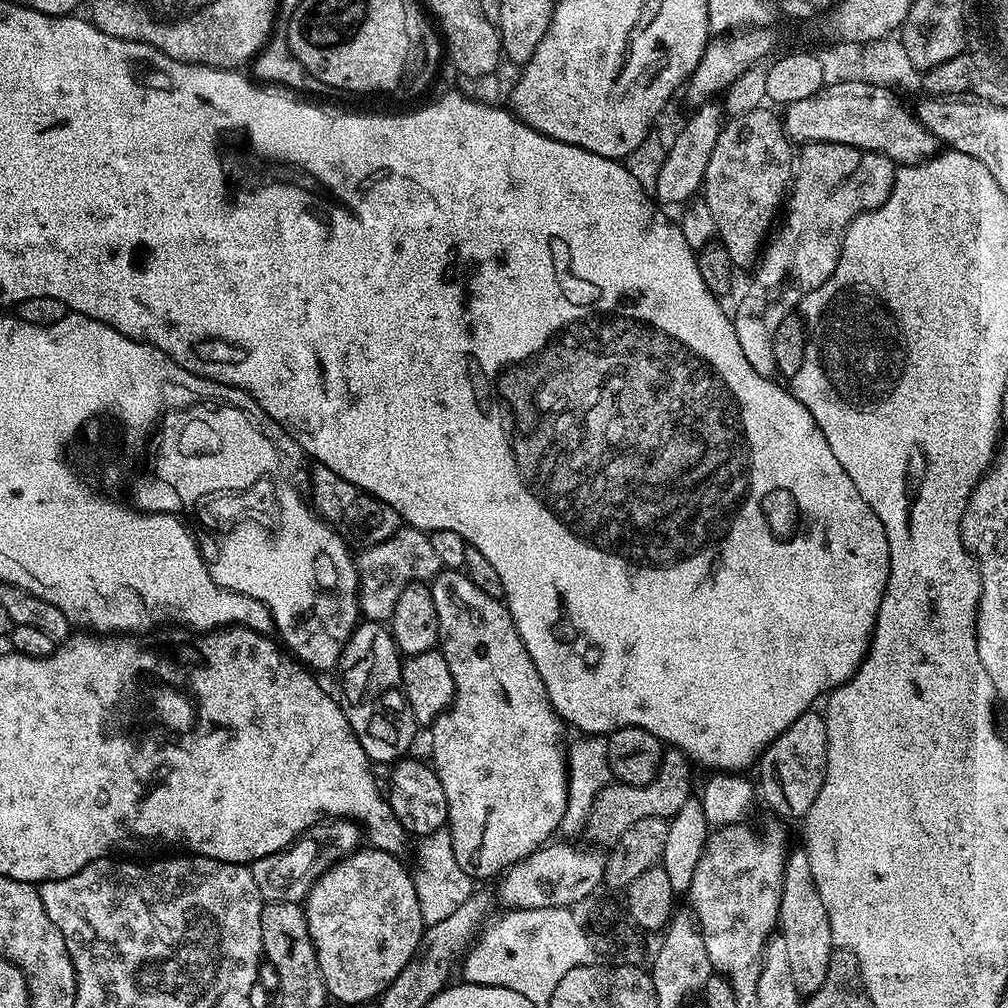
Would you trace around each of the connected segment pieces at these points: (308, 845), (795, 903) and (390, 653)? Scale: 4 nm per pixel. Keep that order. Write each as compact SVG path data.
M325 818L320 823L312 825L287 848L270 854L266 858L252 861L250 867L254 874L254 883L258 885L261 900L273 904L278 902L300 904L307 900L309 890L327 868L332 868L339 860L345 860L351 852L357 851L361 844L362 829L355 820Z
M796 846L789 851L782 878L782 898L778 906L778 934L782 942L786 942L786 958L794 978L794 986L800 991L801 997L813 996L826 982L826 966L830 966L830 954L834 950L830 934L830 918L826 918L826 905L822 903L822 894L818 894L818 886L814 882L814 870L810 866L810 858L803 847Z
M361 623L358 628L358 636L364 640L358 641L359 639L357 639L355 642L349 643L342 657L343 667L348 667L344 672L342 707L358 742L362 742L362 750L366 750L369 760L376 766L380 766L380 764L391 766L397 760L407 757L409 755L408 747L411 746L412 739L415 738L416 731L418 731L416 719L412 716L412 708L408 705L408 698L402 687L402 670L400 669L402 654L396 648L396 644L388 644L388 642L394 642L394 638L385 632L386 628L383 623Z

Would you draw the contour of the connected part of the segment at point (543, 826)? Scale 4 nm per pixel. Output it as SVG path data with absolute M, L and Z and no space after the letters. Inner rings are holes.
M441 570L430 581L430 587L434 606L438 610L438 626L440 627L438 648L446 658L446 666L450 666L450 674L454 678L454 686L456 687L456 698L452 701L452 707L430 725L430 732L432 732L430 762L436 769L438 782L442 782L442 790L446 790L446 802L448 803L446 829L452 836L454 858L457 859L458 866L473 881L480 882L485 877L494 877L496 872L503 873L522 858L526 858L532 852L543 848L555 837L552 835L557 835L563 812L566 810L568 794L568 761L566 759L566 739L564 740L566 725L554 710L554 706L546 694L546 686L542 682L530 654L526 654L526 646L514 626L507 607L497 597L478 590L478 586L474 586L474 582L470 582L470 578L460 570Z

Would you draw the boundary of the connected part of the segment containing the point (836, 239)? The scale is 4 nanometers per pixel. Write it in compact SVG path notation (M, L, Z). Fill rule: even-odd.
M806 144L799 149L794 179L790 184L790 197L786 202L788 218L784 222L784 230L780 238L763 253L755 269L756 277L748 284L748 293L737 302L736 313L733 311L730 316L738 346L742 346L742 355L755 372L769 378L777 375L774 334L778 326L782 326L784 319L797 311L801 296L810 294L810 290L818 290L818 286L822 286L822 282L826 282L826 278L834 274L848 223L855 216L861 216L863 212L874 210L886 202L896 170L897 165L883 152L863 152L860 148L851 148L845 144Z

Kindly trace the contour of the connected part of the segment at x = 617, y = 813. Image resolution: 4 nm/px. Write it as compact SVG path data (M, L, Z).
M669 747L664 753L664 763L661 764L656 776L646 786L630 786L619 782L612 782L600 792L596 804L588 816L586 833L593 845L611 846L620 839L634 822L642 822L642 818L662 818L668 820L685 802L693 795L692 792L692 771L694 765L688 755L682 750Z

